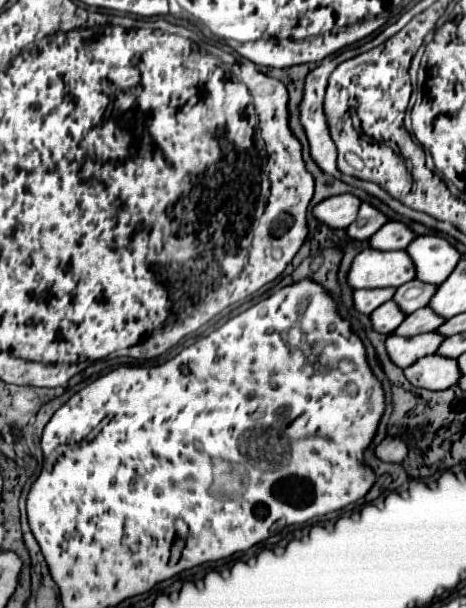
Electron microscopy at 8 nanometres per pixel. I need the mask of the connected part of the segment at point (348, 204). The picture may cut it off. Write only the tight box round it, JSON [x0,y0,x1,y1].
[312,194,360,228]

